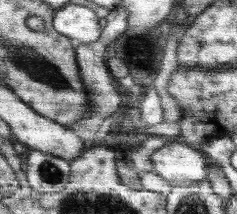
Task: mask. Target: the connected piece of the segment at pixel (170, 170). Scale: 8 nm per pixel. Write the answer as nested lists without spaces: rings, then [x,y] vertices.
[[[172,142],[162,148],[156,149],[150,156],[152,161],[152,172],[160,177],[164,177],[170,185],[186,185],[206,180],[206,158],[198,147],[192,147],[190,144]]]

